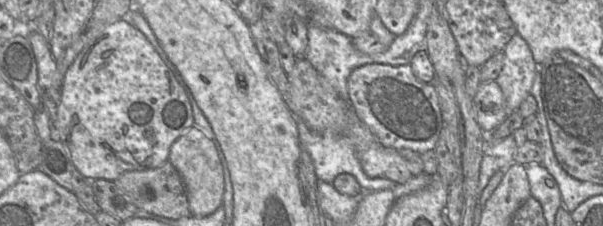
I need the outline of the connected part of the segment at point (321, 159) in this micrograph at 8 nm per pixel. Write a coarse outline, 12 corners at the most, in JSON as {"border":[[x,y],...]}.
{"border":[[296,119],[301,147],[318,180],[354,176],[366,192],[396,185],[368,177],[354,145],[341,135],[317,133]]}

